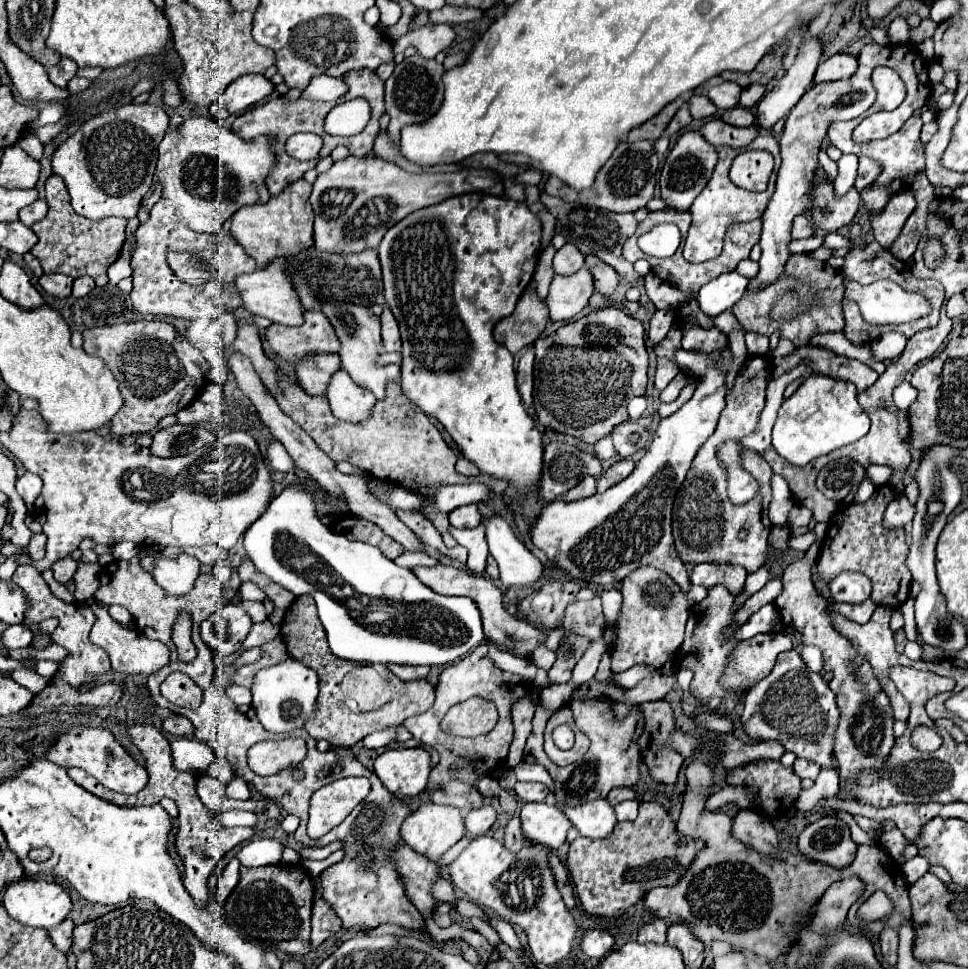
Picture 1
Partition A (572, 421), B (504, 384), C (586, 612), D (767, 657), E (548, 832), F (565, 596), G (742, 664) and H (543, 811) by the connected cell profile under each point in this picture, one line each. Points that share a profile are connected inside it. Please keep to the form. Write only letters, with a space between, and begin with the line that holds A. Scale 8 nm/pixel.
A
B
C
D G
E H
F

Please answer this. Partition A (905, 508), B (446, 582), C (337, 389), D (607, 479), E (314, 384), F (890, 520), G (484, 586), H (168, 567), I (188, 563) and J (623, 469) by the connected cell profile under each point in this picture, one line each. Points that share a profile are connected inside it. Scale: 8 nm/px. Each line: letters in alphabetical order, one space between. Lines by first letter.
A F
B G
C
D J
E
H I

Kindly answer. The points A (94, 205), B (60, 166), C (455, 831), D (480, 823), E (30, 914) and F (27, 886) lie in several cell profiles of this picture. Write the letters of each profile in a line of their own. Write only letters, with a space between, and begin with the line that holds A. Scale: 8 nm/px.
A B
C
D
E F

